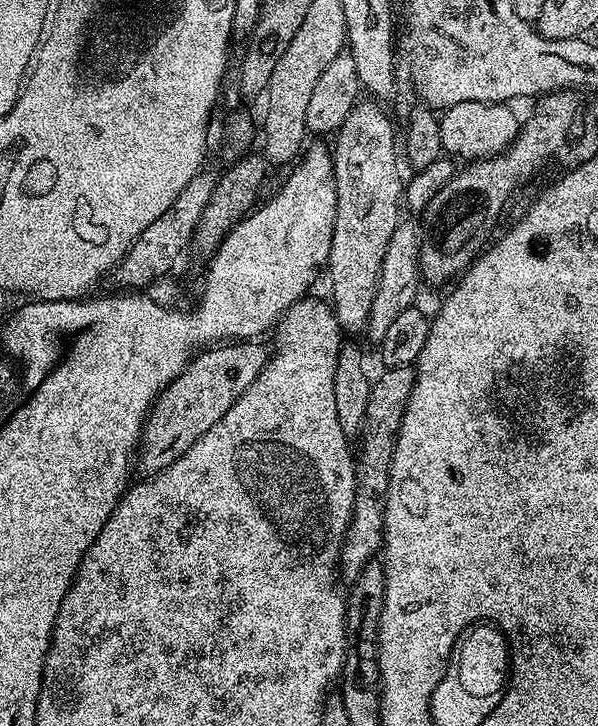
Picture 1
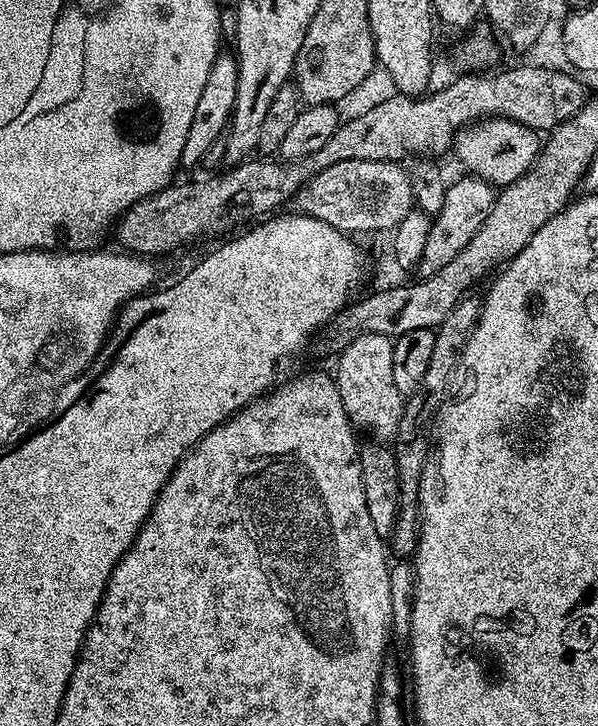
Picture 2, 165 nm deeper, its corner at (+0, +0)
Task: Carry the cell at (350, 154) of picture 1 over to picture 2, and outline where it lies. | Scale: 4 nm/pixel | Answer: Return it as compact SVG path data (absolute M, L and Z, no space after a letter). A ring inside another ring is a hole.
M363 332L350 346L346 346L335 357L336 389L342 398L348 420L353 429L369 432L376 442L392 442L400 430L400 419L406 407L405 397L394 386L393 337Z

